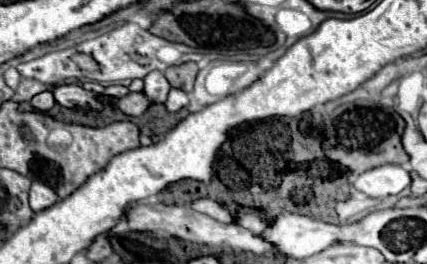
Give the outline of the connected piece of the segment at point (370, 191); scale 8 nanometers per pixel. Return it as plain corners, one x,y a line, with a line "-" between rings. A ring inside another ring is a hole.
379,165
373,167
365,173
361,173
353,187
367,197
373,199
383,199
387,195
399,195
405,187
409,187
411,177
409,171
403,169
401,165

